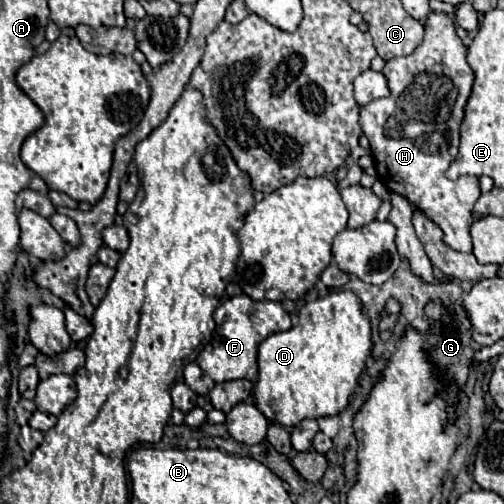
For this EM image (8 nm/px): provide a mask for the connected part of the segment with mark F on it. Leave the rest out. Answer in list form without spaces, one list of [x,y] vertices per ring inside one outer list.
[[[242,294],[236,298],[228,298],[222,302],[214,312],[216,330],[210,340],[210,344],[200,352],[196,358],[198,366],[214,380],[214,382],[228,382],[228,380],[256,380],[258,378],[258,364],[256,364],[256,352],[258,344],[268,338],[274,332],[288,330],[292,326],[288,312],[282,308],[280,302],[272,300],[252,300],[250,296]]]

